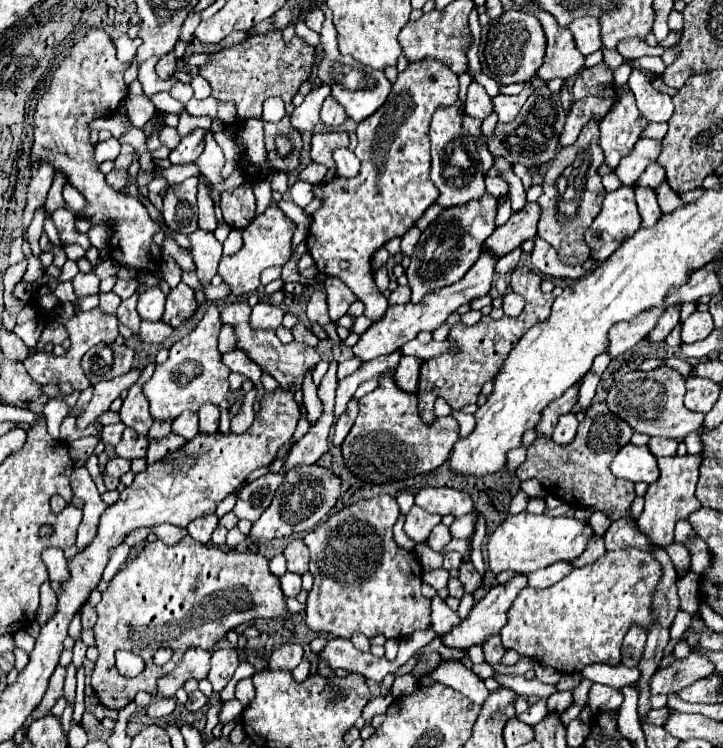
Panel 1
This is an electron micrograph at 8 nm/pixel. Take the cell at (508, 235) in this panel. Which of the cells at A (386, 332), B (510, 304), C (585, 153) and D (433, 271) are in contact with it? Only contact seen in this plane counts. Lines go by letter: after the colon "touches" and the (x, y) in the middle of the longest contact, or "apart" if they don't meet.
A: touches (491, 253)
B: apart
C: touches (538, 217)
D: touches (486, 238)

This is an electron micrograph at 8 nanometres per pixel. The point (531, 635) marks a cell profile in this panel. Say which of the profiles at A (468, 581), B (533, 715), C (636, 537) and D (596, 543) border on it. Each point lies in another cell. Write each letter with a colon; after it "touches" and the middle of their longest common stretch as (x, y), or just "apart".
A: apart
B: apart
C: touches (629, 547)
D: touches (592, 562)

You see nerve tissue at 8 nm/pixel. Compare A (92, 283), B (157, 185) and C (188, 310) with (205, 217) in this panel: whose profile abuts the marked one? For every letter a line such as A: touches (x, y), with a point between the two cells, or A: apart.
A: apart
B: apart
C: apart

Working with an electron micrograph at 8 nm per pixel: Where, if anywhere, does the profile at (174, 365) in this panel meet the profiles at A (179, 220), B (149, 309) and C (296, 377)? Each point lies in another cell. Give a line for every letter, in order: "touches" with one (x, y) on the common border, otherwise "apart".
A: apart
B: apart
C: touches (219, 318)

